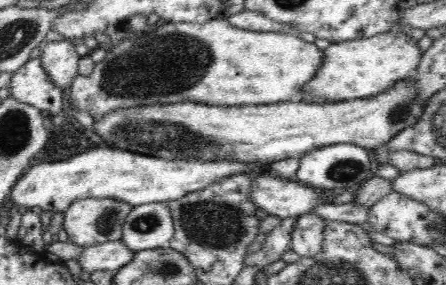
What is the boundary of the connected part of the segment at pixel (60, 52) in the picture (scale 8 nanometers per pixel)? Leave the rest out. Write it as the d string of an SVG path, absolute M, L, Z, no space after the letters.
M70 40L45 42L41 47L40 61L45 72L58 87L70 87L79 74L80 55Z

